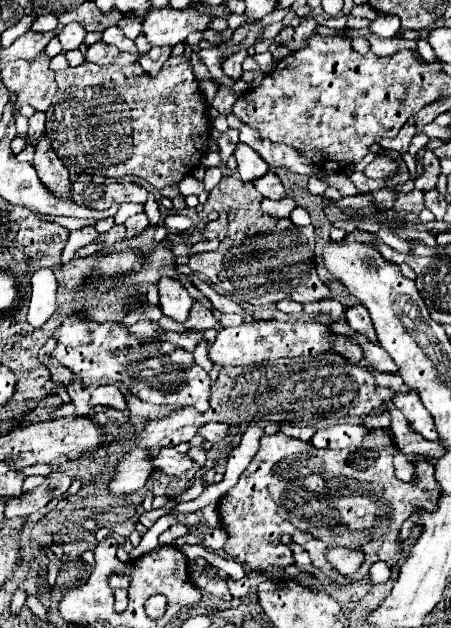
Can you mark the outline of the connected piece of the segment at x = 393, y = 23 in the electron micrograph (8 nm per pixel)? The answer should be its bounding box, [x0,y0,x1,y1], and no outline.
[371,16,399,38]

